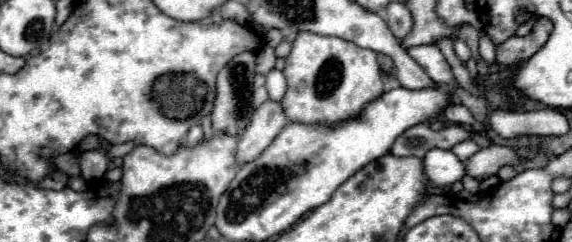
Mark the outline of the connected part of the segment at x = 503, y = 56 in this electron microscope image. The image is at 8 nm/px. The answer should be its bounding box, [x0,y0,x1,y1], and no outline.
[496,18,554,68]

